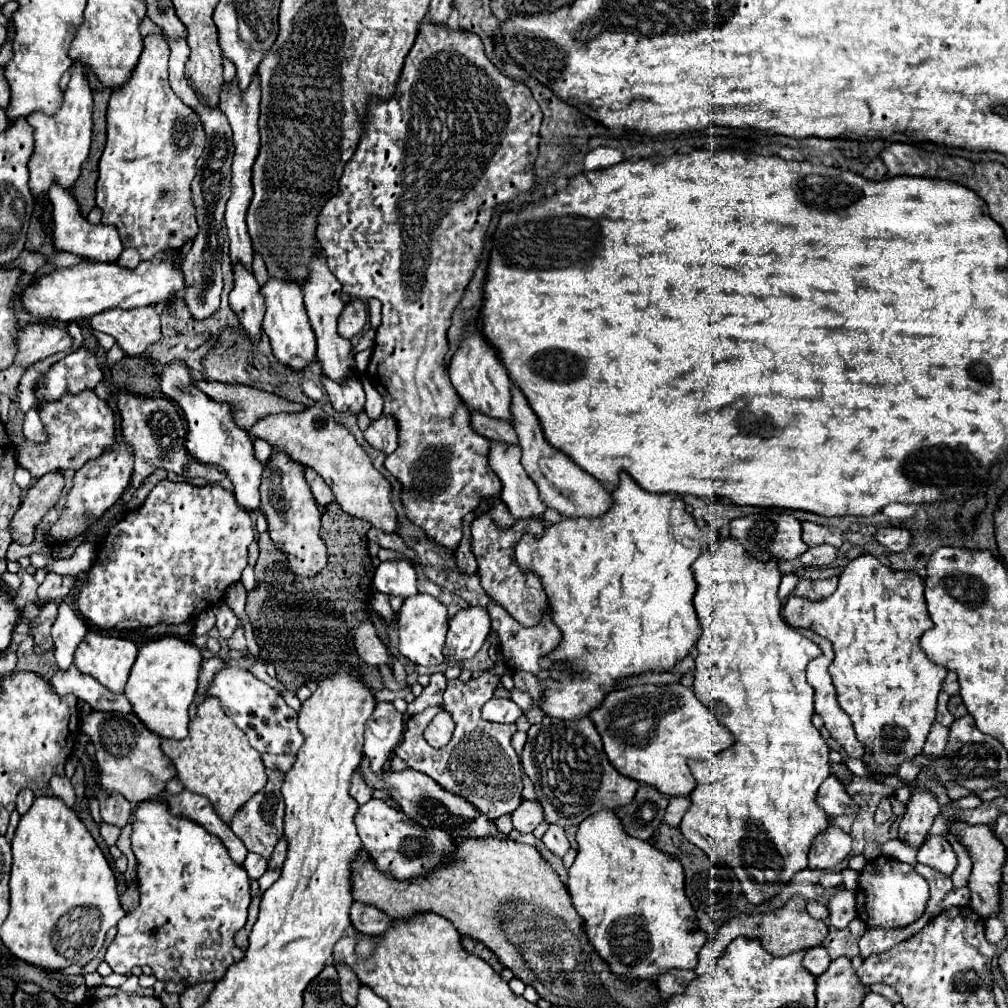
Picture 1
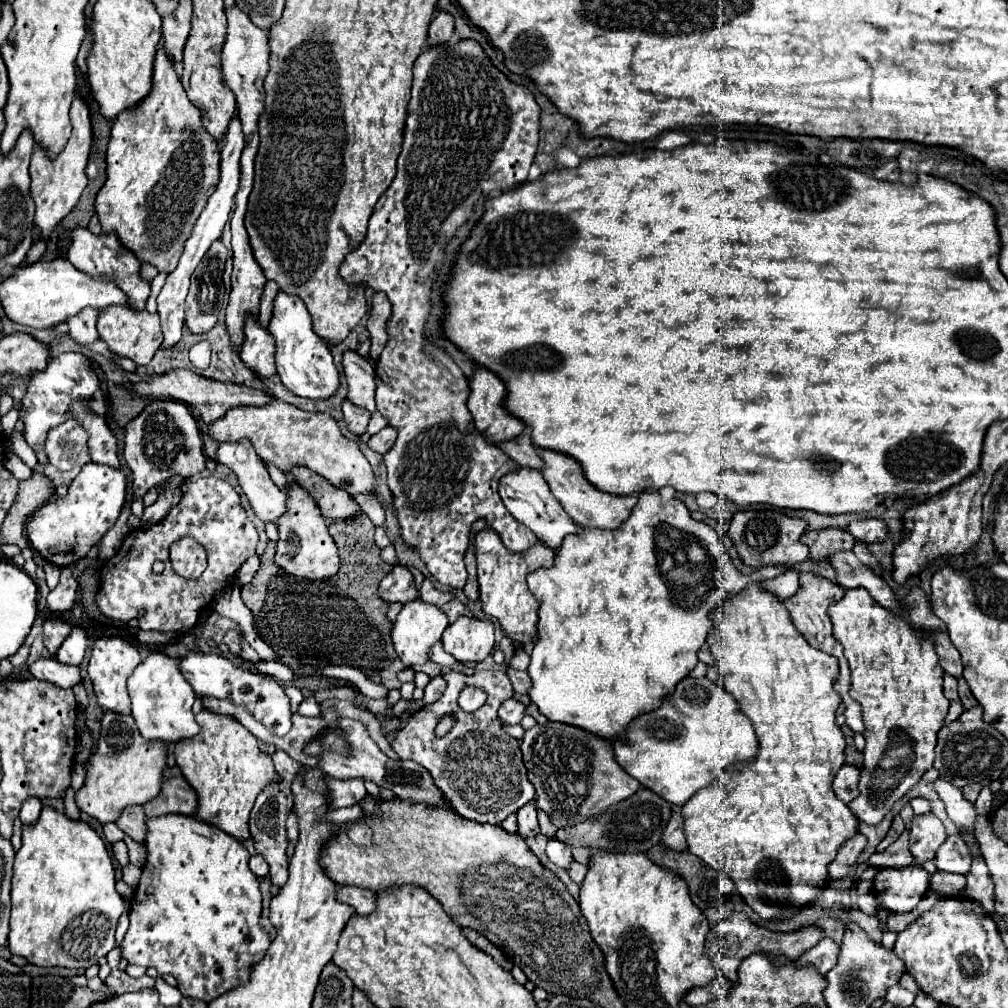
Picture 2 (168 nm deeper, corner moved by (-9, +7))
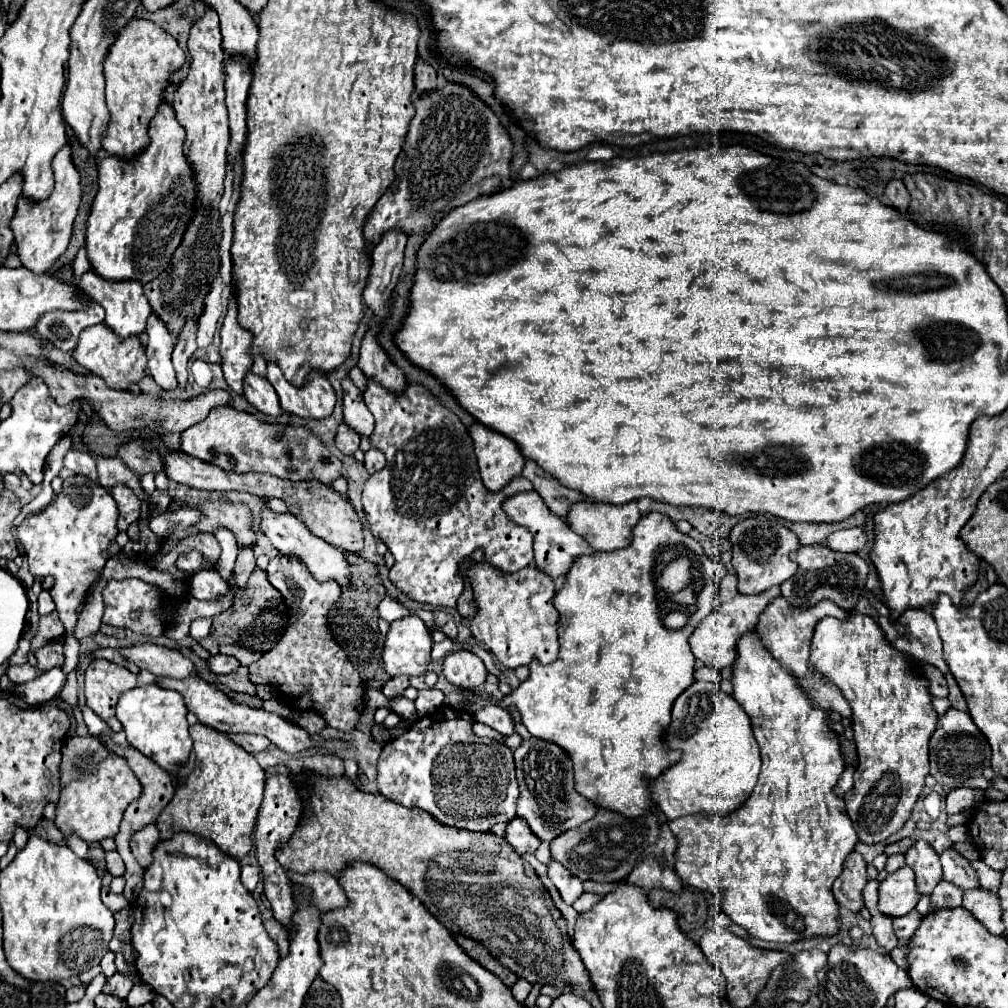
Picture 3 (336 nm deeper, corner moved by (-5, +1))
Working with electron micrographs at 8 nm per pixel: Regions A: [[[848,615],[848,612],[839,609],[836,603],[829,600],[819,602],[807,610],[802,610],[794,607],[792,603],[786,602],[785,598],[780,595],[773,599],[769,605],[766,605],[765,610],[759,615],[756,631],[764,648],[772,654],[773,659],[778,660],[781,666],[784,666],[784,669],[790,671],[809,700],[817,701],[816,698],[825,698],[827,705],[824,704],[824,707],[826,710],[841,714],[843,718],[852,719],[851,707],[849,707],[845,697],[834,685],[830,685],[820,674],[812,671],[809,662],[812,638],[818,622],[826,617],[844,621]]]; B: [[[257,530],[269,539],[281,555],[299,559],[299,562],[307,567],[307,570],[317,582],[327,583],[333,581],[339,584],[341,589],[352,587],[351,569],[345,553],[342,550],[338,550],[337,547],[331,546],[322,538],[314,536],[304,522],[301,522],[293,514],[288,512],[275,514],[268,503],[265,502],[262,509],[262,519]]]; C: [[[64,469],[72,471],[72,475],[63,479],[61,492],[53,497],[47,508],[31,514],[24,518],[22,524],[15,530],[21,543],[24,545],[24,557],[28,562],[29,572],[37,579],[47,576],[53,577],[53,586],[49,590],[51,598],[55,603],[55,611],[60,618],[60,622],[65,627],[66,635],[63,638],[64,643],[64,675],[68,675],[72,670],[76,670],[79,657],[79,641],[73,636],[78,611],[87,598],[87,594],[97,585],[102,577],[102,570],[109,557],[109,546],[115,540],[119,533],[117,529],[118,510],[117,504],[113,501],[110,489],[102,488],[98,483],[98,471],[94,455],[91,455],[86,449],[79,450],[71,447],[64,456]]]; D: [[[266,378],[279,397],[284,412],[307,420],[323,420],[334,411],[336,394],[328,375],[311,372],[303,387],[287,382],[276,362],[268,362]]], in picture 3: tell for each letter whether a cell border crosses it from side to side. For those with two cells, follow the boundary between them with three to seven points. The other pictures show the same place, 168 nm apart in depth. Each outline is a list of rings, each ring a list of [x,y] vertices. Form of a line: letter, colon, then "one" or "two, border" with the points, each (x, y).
A: one
B: one
C: two, border (73, 474), (84, 475), (97, 483)
D: one

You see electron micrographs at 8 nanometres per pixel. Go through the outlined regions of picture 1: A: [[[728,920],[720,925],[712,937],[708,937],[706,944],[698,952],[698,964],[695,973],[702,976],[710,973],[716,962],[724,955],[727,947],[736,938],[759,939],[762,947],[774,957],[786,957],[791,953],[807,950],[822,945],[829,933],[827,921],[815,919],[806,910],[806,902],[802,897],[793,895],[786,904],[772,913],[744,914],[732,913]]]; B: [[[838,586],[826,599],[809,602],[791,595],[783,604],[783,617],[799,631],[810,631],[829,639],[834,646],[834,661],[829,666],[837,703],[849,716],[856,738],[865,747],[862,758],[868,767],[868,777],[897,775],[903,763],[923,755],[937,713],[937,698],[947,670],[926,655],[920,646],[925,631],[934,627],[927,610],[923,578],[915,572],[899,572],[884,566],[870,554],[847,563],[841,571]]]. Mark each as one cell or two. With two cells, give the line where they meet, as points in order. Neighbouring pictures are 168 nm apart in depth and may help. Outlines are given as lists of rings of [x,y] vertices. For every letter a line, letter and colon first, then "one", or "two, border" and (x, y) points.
A: one
B: one

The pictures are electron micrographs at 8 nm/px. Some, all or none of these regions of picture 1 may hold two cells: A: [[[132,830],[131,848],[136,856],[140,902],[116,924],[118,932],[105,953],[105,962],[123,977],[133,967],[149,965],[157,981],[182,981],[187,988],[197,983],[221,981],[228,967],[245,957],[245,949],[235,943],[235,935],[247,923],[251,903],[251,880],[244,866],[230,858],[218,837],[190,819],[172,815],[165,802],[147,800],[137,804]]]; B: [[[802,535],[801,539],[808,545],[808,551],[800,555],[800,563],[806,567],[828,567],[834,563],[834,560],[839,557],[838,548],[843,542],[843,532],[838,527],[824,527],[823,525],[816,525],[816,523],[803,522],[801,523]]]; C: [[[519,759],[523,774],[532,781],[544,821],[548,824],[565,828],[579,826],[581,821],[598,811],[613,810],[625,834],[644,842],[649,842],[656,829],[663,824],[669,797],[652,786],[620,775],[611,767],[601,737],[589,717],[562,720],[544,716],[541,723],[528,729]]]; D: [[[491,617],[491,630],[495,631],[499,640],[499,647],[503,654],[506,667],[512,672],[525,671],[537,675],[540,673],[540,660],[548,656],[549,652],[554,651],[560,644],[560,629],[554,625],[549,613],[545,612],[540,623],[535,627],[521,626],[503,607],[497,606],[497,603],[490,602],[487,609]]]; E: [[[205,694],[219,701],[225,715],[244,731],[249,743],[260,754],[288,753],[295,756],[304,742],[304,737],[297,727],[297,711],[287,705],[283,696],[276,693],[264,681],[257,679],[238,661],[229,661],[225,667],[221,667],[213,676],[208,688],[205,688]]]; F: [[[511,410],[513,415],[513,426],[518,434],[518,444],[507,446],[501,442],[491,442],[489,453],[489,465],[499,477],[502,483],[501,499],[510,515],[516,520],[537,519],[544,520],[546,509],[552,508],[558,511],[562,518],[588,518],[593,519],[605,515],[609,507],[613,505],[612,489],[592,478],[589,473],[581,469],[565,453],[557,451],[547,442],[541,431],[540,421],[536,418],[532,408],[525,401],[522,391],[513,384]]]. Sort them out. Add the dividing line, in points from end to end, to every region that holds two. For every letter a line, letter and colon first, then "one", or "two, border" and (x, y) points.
A: one
B: two, border (809, 548), (824, 543), (832, 544), (837, 548)
C: two, border (639, 784), (631, 801), (617, 806), (613, 810)
D: one
E: one
F: two, border (518, 443), (521, 465), (527, 476), (537, 487), (540, 498), (549, 507)

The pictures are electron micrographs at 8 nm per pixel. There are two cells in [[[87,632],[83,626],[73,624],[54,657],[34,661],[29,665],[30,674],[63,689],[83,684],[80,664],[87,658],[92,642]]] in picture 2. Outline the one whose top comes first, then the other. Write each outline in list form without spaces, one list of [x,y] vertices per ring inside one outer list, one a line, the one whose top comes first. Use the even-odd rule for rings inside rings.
[[[72,625],[68,636],[58,648],[54,658],[63,664],[80,665],[87,658],[92,639],[87,629],[80,625]]]
[[[49,657],[29,665],[30,674],[38,680],[50,682],[63,689],[72,689],[83,684],[80,665],[63,664],[57,658]]]

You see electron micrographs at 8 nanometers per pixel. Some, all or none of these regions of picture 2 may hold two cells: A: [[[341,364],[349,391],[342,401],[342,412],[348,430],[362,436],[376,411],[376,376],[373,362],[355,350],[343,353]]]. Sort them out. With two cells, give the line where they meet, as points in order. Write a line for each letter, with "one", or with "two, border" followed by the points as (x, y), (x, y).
A: two, border (346, 398), (359, 405), (372, 412)

